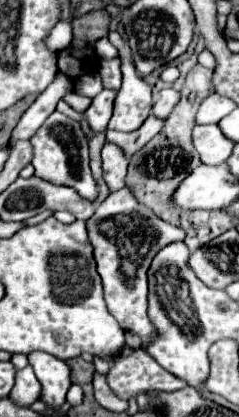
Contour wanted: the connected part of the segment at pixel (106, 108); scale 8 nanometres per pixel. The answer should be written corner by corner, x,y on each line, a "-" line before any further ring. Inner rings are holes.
102,90
90,104
90,108
84,112
84,118
90,126
90,136
88,138
94,138
96,134
104,132
106,130
106,124
112,116
112,104
114,104
114,98
116,98
116,92
114,90

